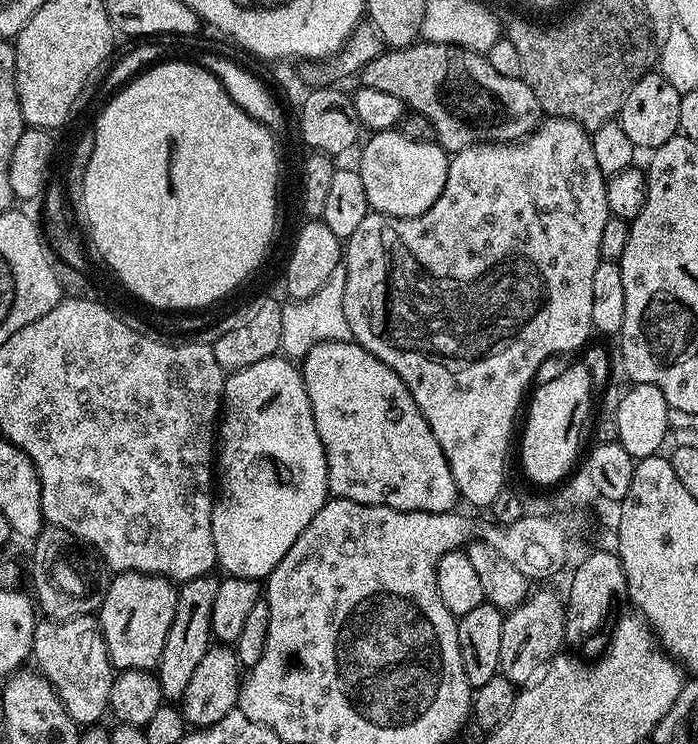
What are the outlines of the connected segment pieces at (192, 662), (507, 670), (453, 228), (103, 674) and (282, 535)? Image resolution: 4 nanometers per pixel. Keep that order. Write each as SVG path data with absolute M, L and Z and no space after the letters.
M215 575L199 576L193 580L185 580L178 588L178 606L174 610L174 622L170 622L170 634L166 634L166 646L162 646L160 659L156 661L154 675L160 683L164 700L168 702L183 701L186 686L190 686L190 677L198 662L208 652L213 643L212 611L214 610L214 594L218 594L220 580Z
M533 591L528 599L505 615L500 672L511 684L527 686L533 683L541 669L561 651L564 644L565 607L565 601L561 597L559 600L554 593Z
M548 116L541 119L535 130L523 140L472 144L455 153L448 162L446 186L442 194L421 216L385 216L372 210L366 218L362 218L358 230L348 236L342 252L342 266L346 270L342 310L352 331L351 339L370 350L374 358L390 366L390 370L402 378L418 410L422 410L434 438L438 438L438 446L442 446L442 454L450 466L450 474L454 474L456 491L463 503L465 500L468 504L490 506L494 498L505 491L504 471L508 468L508 447L514 444L512 427L516 424L516 411L519 408L521 411L522 401L533 387L532 379L536 371L559 352L583 349L589 343L588 335L593 335L590 298L594 298L594 270L598 270L602 259L602 229L610 219L607 189L606 178L602 170L598 170L598 161L594 159L589 129L561 116Z
M95 615L75 616L69 620L41 619L33 630L31 659L56 688L66 714L78 726L96 726L109 711L110 686L114 679L112 659Z
M277 354L270 358L262 358L262 362L254 362L254 366L246 366L242 370L231 373L224 381L224 399L222 411L218 417L218 491L214 496L212 506L212 537L214 538L214 550L216 551L216 563L229 576L246 578L257 582L263 581L276 569L278 562L286 558L286 550L298 542L298 534L310 526L314 514L322 510L322 506L329 499L328 471L326 470L326 458L324 447L318 438L318 430L314 426L310 398L306 394L304 377L301 369L296 368L291 359Z

